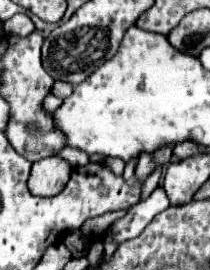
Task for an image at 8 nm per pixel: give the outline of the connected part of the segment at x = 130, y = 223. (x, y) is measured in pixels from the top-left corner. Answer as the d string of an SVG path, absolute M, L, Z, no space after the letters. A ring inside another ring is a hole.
M156 187L154 193L148 199L144 199L140 203L136 203L134 207L130 207L128 213L114 223L114 227L112 227L114 241L122 243L126 239L136 237L166 207L170 207L166 191L162 187Z

